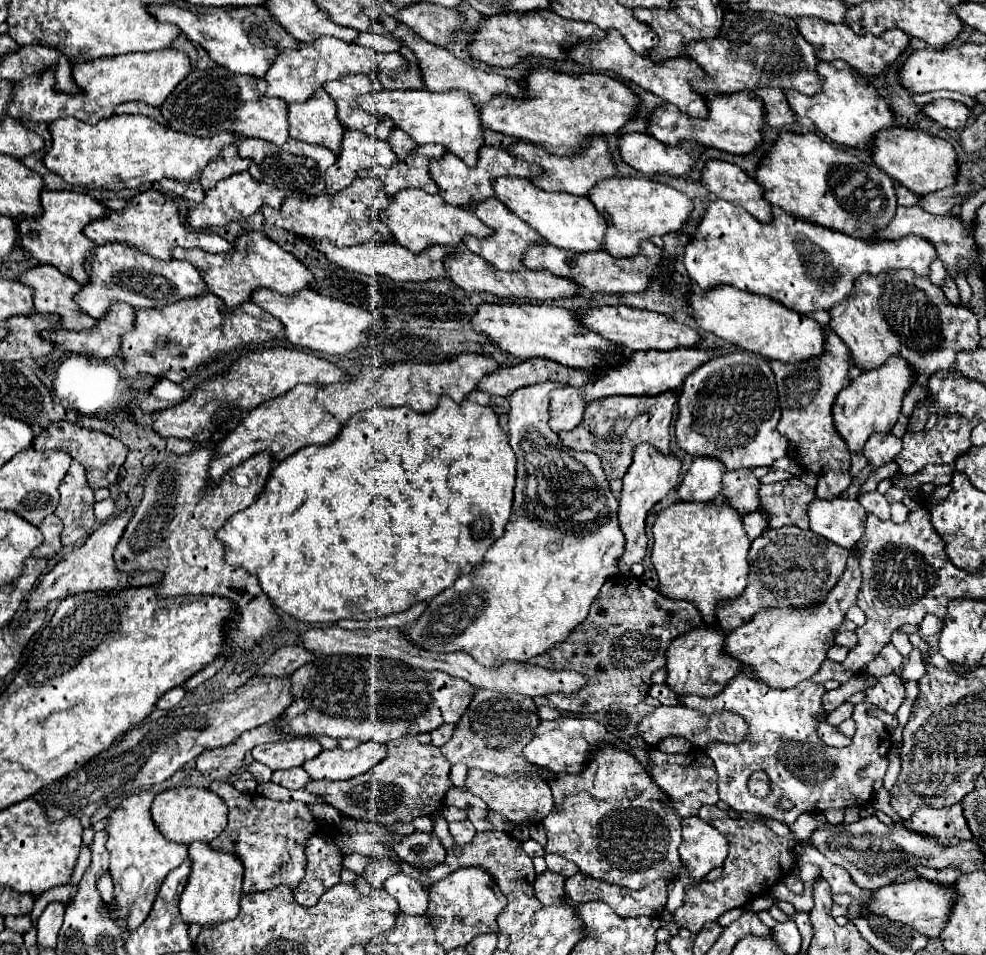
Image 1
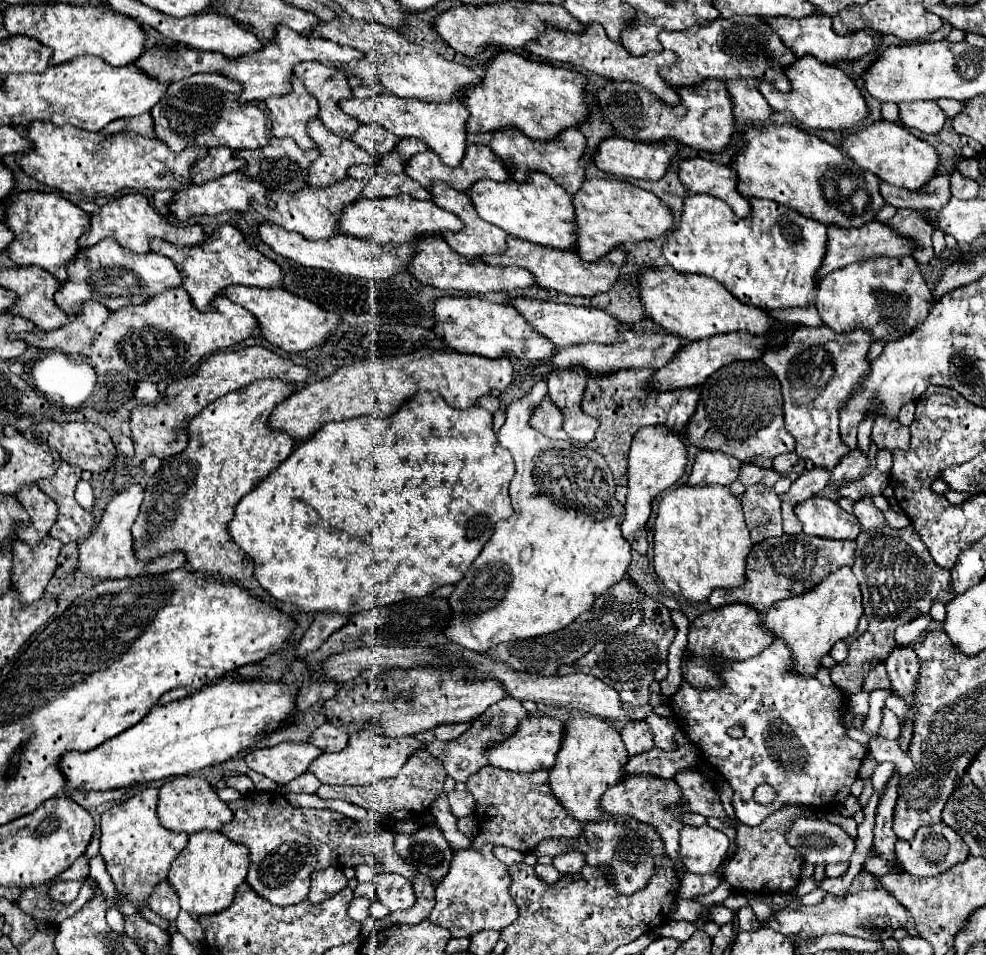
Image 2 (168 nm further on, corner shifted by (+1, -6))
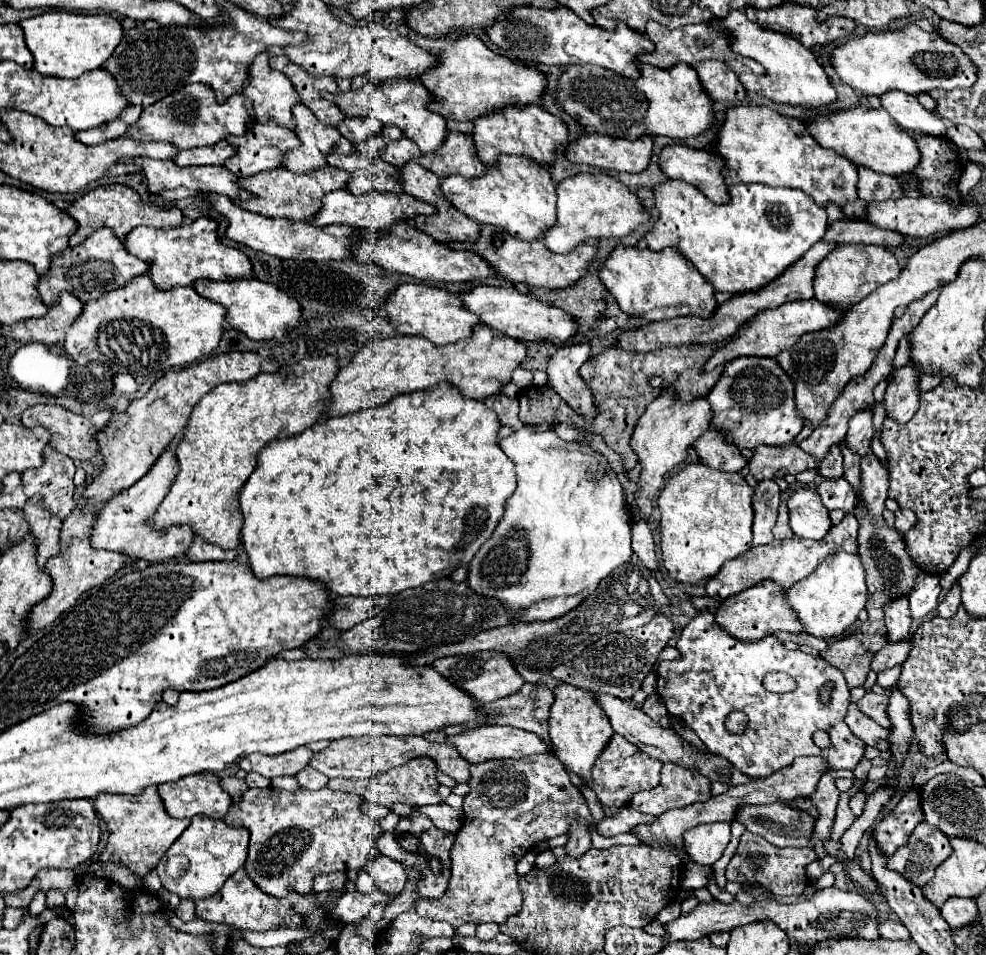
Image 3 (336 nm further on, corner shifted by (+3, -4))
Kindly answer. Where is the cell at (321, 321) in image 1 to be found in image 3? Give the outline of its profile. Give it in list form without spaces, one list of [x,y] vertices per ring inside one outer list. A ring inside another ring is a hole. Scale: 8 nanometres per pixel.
[[[198,279],[192,285],[204,299],[216,301],[226,309],[226,321],[230,327],[242,331],[250,339],[282,339],[288,329],[298,325],[300,305],[292,297],[286,297],[280,289],[258,279],[234,279],[234,281],[210,281]]]

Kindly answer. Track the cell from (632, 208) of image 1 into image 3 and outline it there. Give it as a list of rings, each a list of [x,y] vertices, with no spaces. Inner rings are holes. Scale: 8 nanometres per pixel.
[[[578,173],[566,177],[556,185],[556,195],[556,223],[546,233],[542,233],[542,243],[554,253],[568,253],[570,249],[574,249],[574,245],[580,245],[586,239],[628,237],[638,225],[648,219],[638,197],[608,175]]]

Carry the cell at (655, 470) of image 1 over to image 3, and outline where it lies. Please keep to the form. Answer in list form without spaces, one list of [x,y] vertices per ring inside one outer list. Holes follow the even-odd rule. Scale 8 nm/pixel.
[[[672,387],[662,391],[660,397],[656,397],[648,405],[646,413],[638,419],[638,425],[636,425],[632,441],[630,441],[632,449],[640,457],[640,465],[642,465],[642,473],[638,477],[638,493],[636,493],[636,505],[638,505],[640,513],[644,513],[646,517],[650,515],[652,499],[658,493],[658,489],[662,487],[666,473],[670,473],[672,469],[676,469],[678,465],[682,465],[686,461],[688,449],[706,429],[710,429],[712,417],[714,417],[714,413],[712,413],[706,397],[698,397],[694,401],[680,401]]]

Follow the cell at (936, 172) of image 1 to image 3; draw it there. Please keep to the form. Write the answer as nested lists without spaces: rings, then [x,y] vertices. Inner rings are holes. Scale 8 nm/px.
[[[858,105],[828,115],[812,115],[806,121],[806,129],[822,147],[834,149],[854,165],[864,165],[878,173],[888,173],[892,177],[906,175],[918,165],[920,153],[914,139],[884,109],[866,109]]]

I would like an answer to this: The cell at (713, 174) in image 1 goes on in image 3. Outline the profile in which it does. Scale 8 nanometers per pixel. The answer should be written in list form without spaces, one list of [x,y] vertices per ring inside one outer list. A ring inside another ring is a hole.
[[[668,145],[658,155],[658,165],[670,179],[682,179],[714,203],[726,203],[726,183],[720,173],[722,157],[686,145]]]

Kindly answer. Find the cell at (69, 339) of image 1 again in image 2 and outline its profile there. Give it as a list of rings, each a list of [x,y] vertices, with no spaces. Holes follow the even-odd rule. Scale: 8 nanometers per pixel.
[[[84,303],[84,311],[80,315],[70,315],[68,327],[60,327],[56,331],[34,331],[20,333],[18,339],[24,339],[30,345],[48,351],[62,351],[66,355],[78,355],[92,345],[98,329],[108,321],[110,309],[100,303]]]

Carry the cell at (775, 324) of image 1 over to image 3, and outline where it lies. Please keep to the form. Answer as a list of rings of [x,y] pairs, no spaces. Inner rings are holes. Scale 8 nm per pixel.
[[[618,245],[604,261],[598,277],[626,315],[642,317],[646,321],[664,321],[688,315],[710,317],[718,305],[712,285],[674,247],[652,251],[648,247]]]

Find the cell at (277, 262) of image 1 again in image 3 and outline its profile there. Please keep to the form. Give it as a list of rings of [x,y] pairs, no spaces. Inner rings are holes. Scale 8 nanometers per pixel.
[[[198,217],[194,221],[184,219],[182,225],[174,229],[154,229],[154,227],[134,227],[124,237],[124,247],[138,259],[150,263],[148,275],[156,289],[172,289],[174,285],[192,285],[196,279],[214,279],[214,281],[230,281],[230,279],[246,279],[252,277],[248,257],[224,245],[216,237],[218,223],[210,217]]]

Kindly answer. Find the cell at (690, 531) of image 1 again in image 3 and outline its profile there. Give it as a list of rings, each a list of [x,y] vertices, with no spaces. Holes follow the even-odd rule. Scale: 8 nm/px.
[[[700,461],[686,465],[668,479],[666,487],[658,497],[658,507],[662,513],[662,557],[664,567],[668,569],[672,579],[682,583],[698,583],[700,579],[710,579],[722,569],[726,561],[744,555],[752,547],[752,495],[754,489],[746,483],[740,473],[714,471]]]

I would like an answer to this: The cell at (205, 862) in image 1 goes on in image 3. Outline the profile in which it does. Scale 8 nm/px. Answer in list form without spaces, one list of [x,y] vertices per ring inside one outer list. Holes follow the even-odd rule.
[[[196,815],[190,827],[180,835],[178,841],[174,841],[156,867],[162,887],[194,901],[218,893],[224,881],[246,863],[248,839],[250,833],[246,827],[230,827],[220,819]]]

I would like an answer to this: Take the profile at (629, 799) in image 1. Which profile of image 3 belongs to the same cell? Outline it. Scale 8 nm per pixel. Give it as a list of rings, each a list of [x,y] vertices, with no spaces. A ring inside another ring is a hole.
[[[560,683],[554,689],[554,703],[550,707],[550,737],[554,755],[578,777],[590,777],[590,769],[614,735],[606,713],[600,709],[592,691]]]

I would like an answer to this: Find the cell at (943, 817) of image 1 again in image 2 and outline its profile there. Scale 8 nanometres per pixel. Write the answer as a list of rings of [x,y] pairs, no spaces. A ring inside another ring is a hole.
[[[940,821],[932,827],[920,827],[912,841],[906,841],[906,839],[896,841],[896,857],[898,857],[900,865],[910,875],[918,875],[918,877],[940,875],[940,873],[952,869],[954,865],[964,863],[968,859],[968,855],[970,853],[968,853],[968,845],[964,843],[964,839],[960,835],[956,835],[956,831],[952,827],[948,827],[944,821]]]

